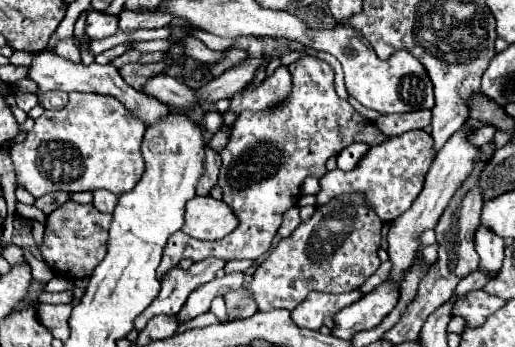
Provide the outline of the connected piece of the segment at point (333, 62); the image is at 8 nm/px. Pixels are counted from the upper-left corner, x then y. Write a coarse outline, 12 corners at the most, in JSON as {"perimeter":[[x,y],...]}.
{"perimeter":[[303,48],[305,54],[323,60],[334,71],[335,91],[348,101],[344,73],[340,62],[325,52]]}

